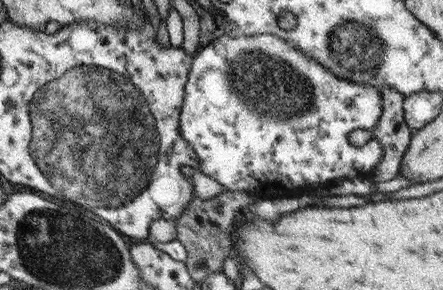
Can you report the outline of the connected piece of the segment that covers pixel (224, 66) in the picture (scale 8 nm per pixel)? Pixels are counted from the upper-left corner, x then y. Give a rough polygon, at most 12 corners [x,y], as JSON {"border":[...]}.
{"border":[[274,34],[192,57],[180,131],[258,198],[368,178],[381,90]]}

